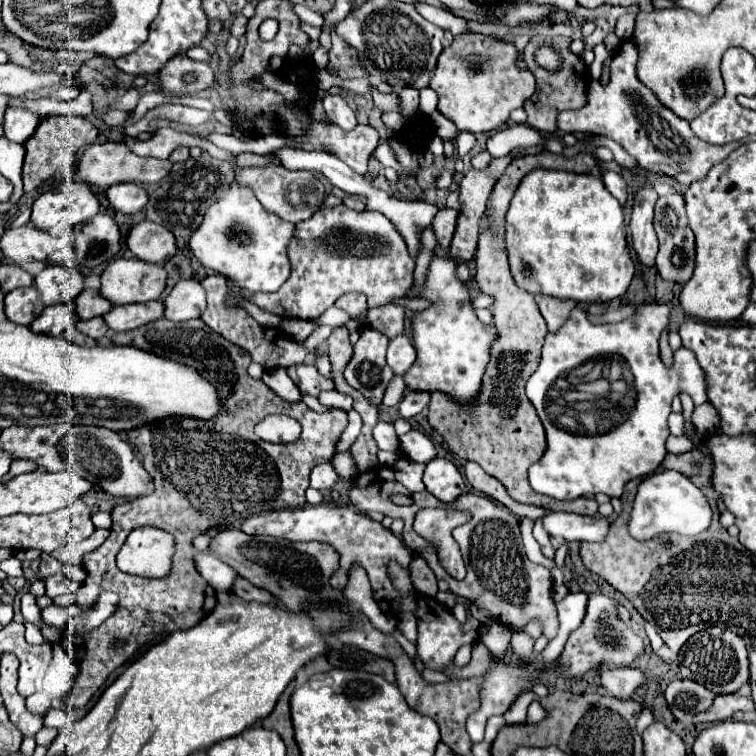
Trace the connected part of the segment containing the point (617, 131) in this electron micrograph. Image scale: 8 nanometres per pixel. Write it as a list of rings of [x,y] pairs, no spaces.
[[[630,36],[622,42],[610,64],[610,82],[603,86],[590,80],[586,106],[580,110],[562,110],[556,118],[558,130],[608,136],[616,140],[630,156],[634,156],[644,170],[658,176],[668,176],[684,186],[702,180],[714,164],[720,164],[728,158],[728,154],[734,150],[734,144],[726,144],[724,148],[712,148],[712,144],[696,140],[688,122],[668,110],[656,98],[656,94],[638,80],[636,60],[638,46],[634,36]]]

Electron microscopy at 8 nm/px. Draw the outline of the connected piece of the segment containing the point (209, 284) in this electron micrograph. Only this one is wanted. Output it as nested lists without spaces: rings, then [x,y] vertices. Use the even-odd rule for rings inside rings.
[[[210,274],[208,278],[202,280],[202,286],[208,292],[208,308],[202,312],[200,320],[204,320],[206,326],[210,326],[216,334],[224,336],[228,342],[244,348],[250,356],[252,362],[262,364],[264,368],[288,368],[292,364],[304,362],[304,348],[302,342],[296,342],[292,338],[284,338],[282,334],[274,334],[274,340],[268,338],[266,330],[244,310],[244,308],[228,308],[226,302],[226,276],[224,274]]]

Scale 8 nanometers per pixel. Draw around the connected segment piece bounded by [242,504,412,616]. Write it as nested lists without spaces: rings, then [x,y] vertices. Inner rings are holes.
[[[320,504],[320,506],[306,506],[306,508],[272,510],[272,512],[260,514],[260,516],[252,516],[242,524],[242,532],[246,532],[246,534],[270,534],[270,536],[292,540],[292,542],[318,540],[318,542],[332,544],[340,552],[340,568],[330,580],[330,584],[336,590],[346,588],[350,570],[354,564],[358,564],[368,574],[368,580],[372,586],[372,598],[378,604],[378,608],[390,616],[402,612],[402,596],[392,582],[392,576],[388,572],[388,564],[396,562],[398,566],[402,566],[404,570],[410,572],[412,552],[404,546],[404,542],[400,538],[396,538],[380,522],[374,522],[360,512],[354,512],[348,506],[324,506],[324,504]]]

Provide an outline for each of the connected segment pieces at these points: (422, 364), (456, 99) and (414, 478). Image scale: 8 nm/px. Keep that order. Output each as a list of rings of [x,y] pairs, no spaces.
[[[434,254],[424,286],[424,298],[434,302],[432,308],[416,312],[412,322],[412,338],[418,352],[414,366],[404,374],[406,386],[412,390],[442,390],[454,400],[470,404],[480,390],[480,380],[488,364],[488,348],[496,338],[496,330],[478,322],[470,306],[468,288],[456,280],[456,262],[450,256]]]
[[[460,34],[454,36],[436,64],[430,88],[438,94],[438,110],[456,124],[460,132],[490,132],[498,130],[514,108],[520,108],[536,90],[534,76],[516,66],[518,50],[510,42],[486,34]]]
[[[400,458],[394,464],[394,470],[396,470],[396,480],[400,484],[404,484],[410,492],[422,492],[424,490],[424,482],[422,482],[424,464],[416,464],[408,458]]]

